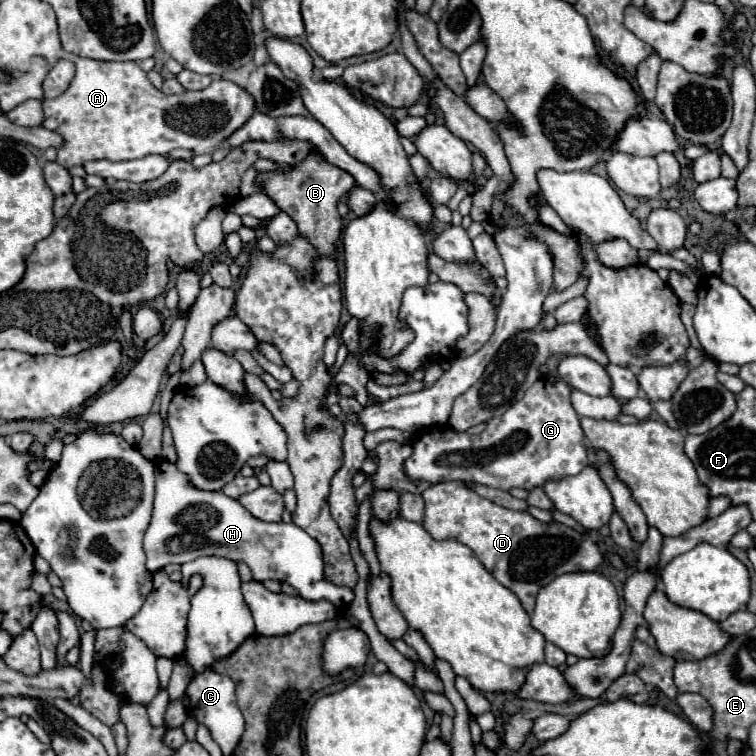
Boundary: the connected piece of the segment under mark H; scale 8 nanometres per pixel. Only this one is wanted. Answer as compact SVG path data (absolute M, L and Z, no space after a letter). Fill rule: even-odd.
M161 459L155 467L157 471L157 491L155 491L155 507L149 529L145 531L143 549L147 555L147 569L157 571L169 563L187 563L203 555L227 557L231 561L245 561L255 581L277 579L293 585L303 599L317 601L327 599L335 607L343 607L353 601L353 591L337 587L333 583L325 583L321 579L323 573L323 551L321 545L307 535L301 527L293 523L265 523L237 503L237 499L227 497L221 491L203 491L191 485L191 479L181 473L175 463ZM189 509L189 523L209 523L207 531L189 529L179 523L183 511Z

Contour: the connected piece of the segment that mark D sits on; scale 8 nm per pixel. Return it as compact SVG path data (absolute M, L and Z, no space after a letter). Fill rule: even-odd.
M447 481L431 485L423 491L425 501L425 521L427 533L437 539L455 539L467 545L485 569L507 589L511 589L525 611L531 613L535 607L537 591L551 583L557 575L571 571L595 571L603 561L603 553L589 533L577 533L561 523L541 523L529 513L511 511L493 501L479 497L463 481Z

